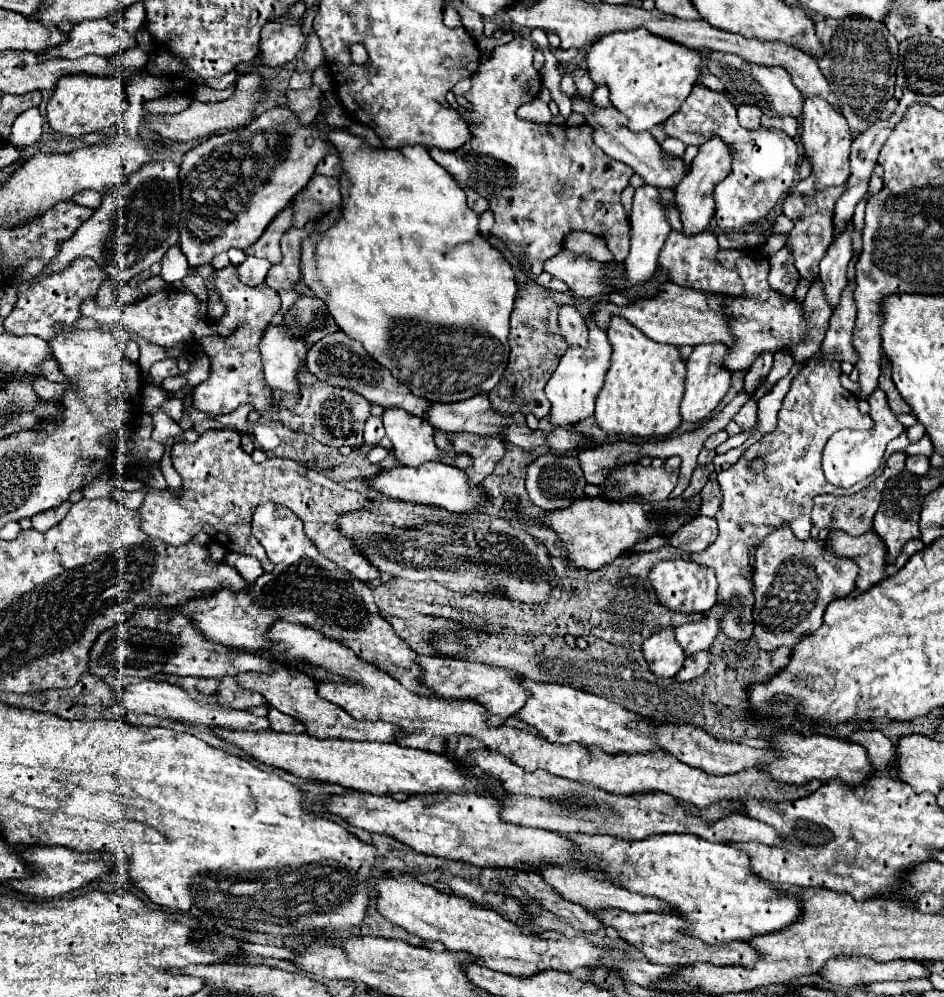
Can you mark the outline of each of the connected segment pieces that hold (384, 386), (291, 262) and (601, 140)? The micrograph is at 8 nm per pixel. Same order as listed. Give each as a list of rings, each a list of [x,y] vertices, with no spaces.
[[[343,331],[327,335],[327,337],[323,337],[321,341],[313,343],[309,347],[309,353],[307,353],[307,371],[313,373],[321,381],[329,381],[331,385],[347,387],[349,391],[365,397],[367,401],[383,405],[383,407],[401,407],[407,413],[413,413],[417,417],[423,417],[427,407],[429,407],[429,403],[425,399],[415,397],[407,389],[407,385],[399,383],[397,377],[393,377],[389,373],[389,369],[385,369],[373,357],[369,357],[369,353],[363,349],[363,345],[359,341],[353,341]]]
[[[309,221],[303,229],[289,229],[289,233],[283,235],[281,239],[281,251],[283,251],[283,259],[281,263],[273,265],[267,273],[265,283],[273,289],[273,291],[293,291],[295,283],[301,281],[301,243],[305,237],[309,237],[311,233],[315,233],[317,223]]]
[[[591,99],[573,101],[573,111],[585,115],[587,123],[591,127],[595,127],[595,145],[599,149],[603,149],[611,159],[629,165],[639,177],[643,177],[643,181],[647,185],[653,185],[657,189],[673,189],[673,191],[679,187],[679,183],[683,181],[683,177],[689,173],[689,167],[685,165],[685,161],[681,157],[667,155],[661,149],[661,145],[653,139],[653,135],[649,131],[641,131],[641,133],[631,131],[627,127],[627,117],[621,115],[615,107],[609,107],[609,109],[593,113],[589,109],[589,105],[591,105]]]

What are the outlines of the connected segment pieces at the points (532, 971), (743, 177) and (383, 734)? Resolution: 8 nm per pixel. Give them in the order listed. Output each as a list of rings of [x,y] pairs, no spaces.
[[[407,875],[381,879],[377,883],[377,891],[377,909],[391,923],[427,941],[441,941],[449,951],[473,953],[473,957],[477,957],[483,967],[489,967],[493,971],[517,977],[531,977],[549,969],[573,973],[577,967],[595,969],[597,963],[605,959],[603,947],[591,943],[575,943],[575,939],[569,939],[557,931],[525,933],[523,927],[515,925],[493,909],[473,905],[465,897],[441,893],[435,887],[423,885]]]
[[[701,83],[693,87],[693,93],[683,101],[681,109],[665,121],[665,133],[668,137],[683,141],[686,146],[697,147],[708,141],[711,135],[719,135],[725,137],[727,143],[735,149],[735,165],[731,173],[713,189],[715,219],[723,231],[735,231],[743,225],[761,221],[775,209],[779,199],[789,195],[791,183],[795,183],[797,167],[801,163],[797,143],[779,129],[743,129],[737,121],[731,99],[725,93],[703,87]]]
[[[277,665],[277,669],[271,675],[265,673],[245,673],[245,675],[237,675],[237,681],[241,687],[259,691],[269,705],[273,705],[275,709],[279,709],[285,715],[297,717],[299,721],[305,723],[307,733],[319,739],[351,739],[355,737],[355,741],[383,741],[383,743],[391,743],[395,741],[395,737],[399,735],[399,729],[395,725],[389,723],[381,723],[381,721],[359,721],[353,719],[345,709],[341,709],[339,705],[321,699],[317,693],[317,683],[307,677],[303,671],[291,669],[287,665]]]

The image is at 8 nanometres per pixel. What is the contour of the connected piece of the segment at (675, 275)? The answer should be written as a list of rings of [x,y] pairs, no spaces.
[[[671,231],[665,247],[659,255],[659,271],[667,281],[673,281],[677,285],[689,285],[693,289],[701,289],[705,293],[725,293],[731,297],[747,297],[743,289],[743,281],[737,273],[737,269],[727,269],[717,261],[719,245],[713,233],[699,233],[699,235],[683,235],[677,231]]]

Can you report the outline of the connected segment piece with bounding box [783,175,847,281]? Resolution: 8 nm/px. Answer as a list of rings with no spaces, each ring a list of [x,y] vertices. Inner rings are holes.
[[[809,175],[807,179],[803,179],[803,181],[799,181],[795,185],[793,193],[783,203],[783,213],[795,223],[793,231],[787,235],[785,249],[789,249],[789,253],[793,255],[793,261],[795,261],[795,267],[797,267],[799,275],[805,277],[807,281],[813,281],[813,277],[817,277],[821,257],[825,257],[827,247],[833,241],[833,231],[835,231],[833,211],[835,211],[837,199],[841,197],[841,193],[845,189],[847,189],[847,183],[839,185],[839,187],[815,189],[815,175]]]

